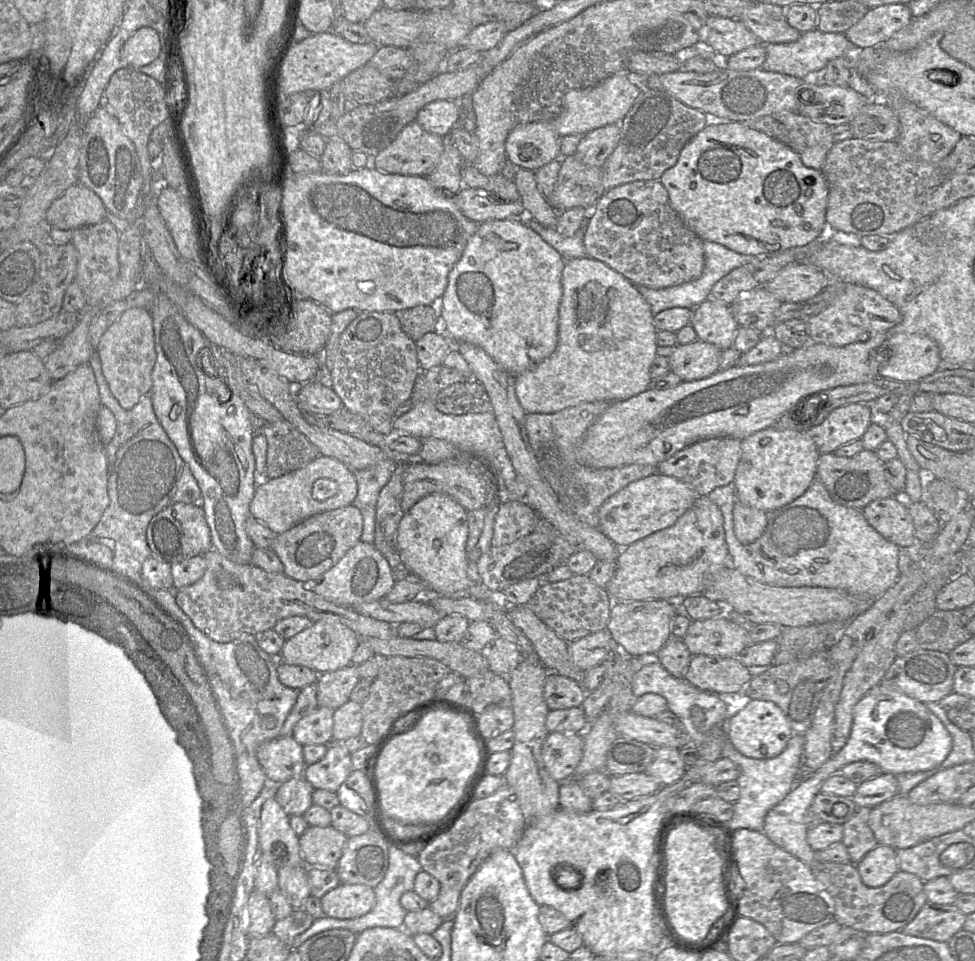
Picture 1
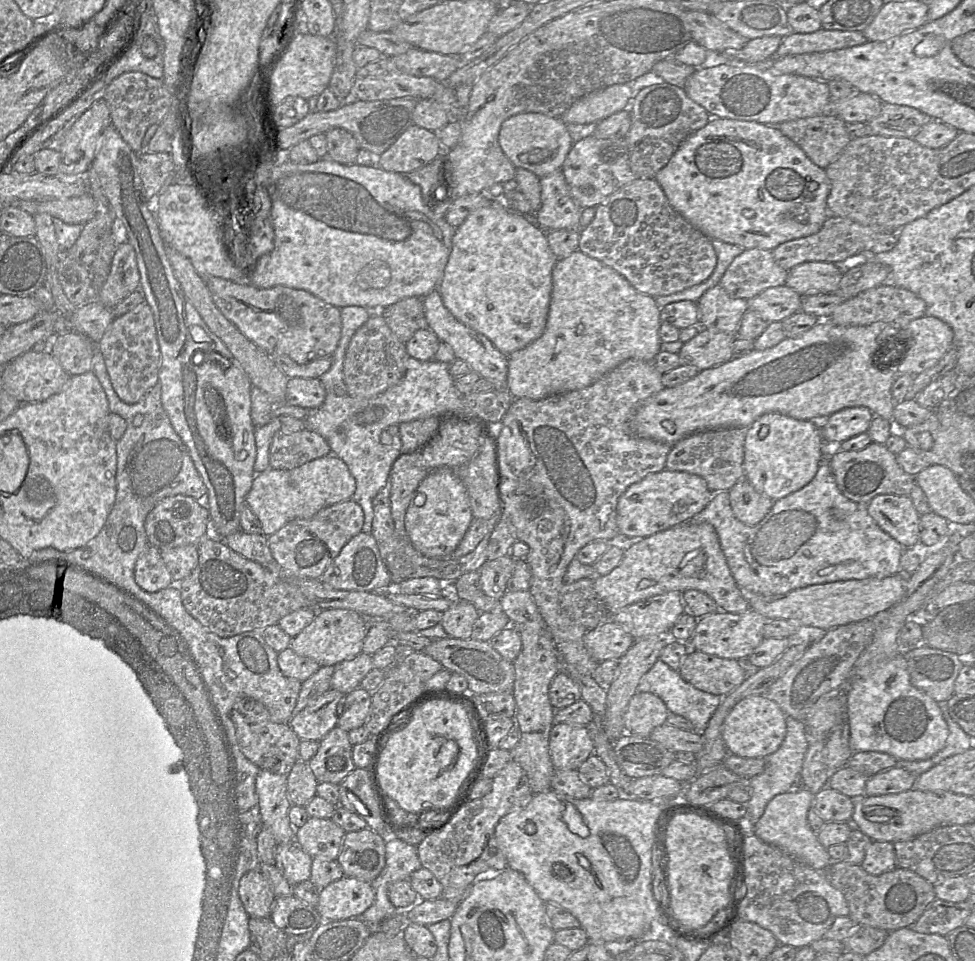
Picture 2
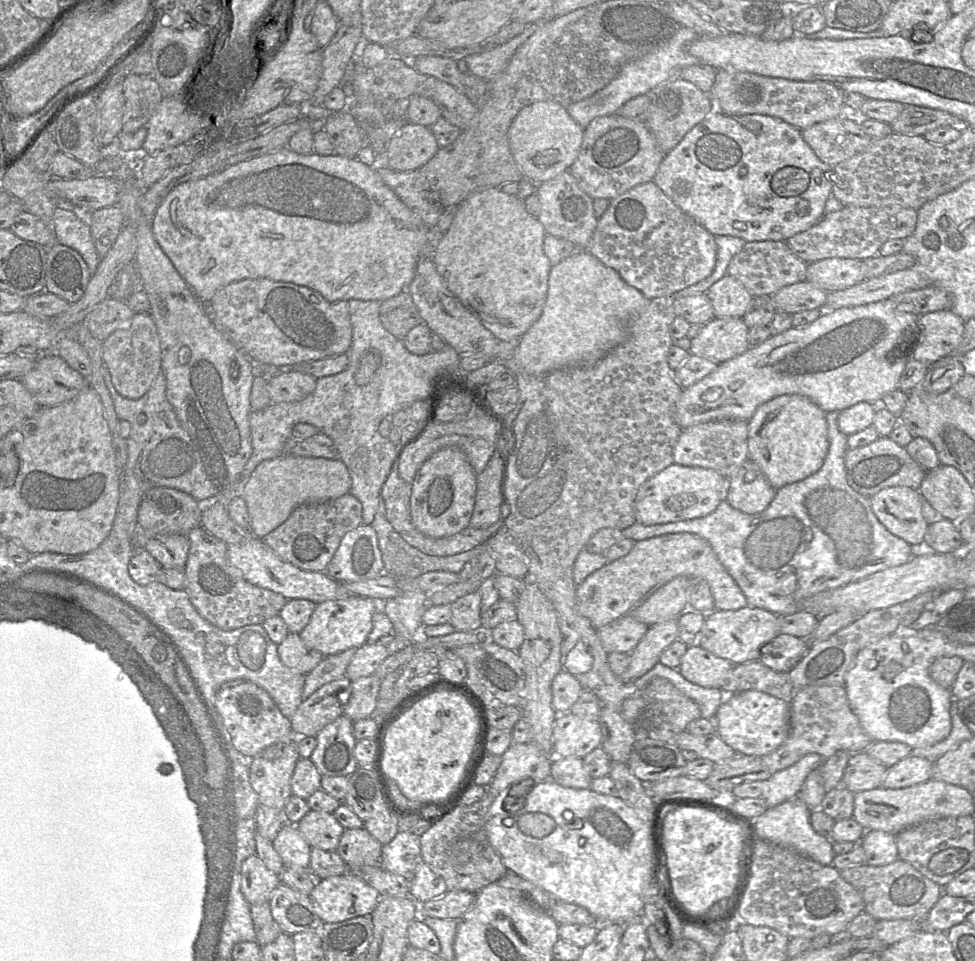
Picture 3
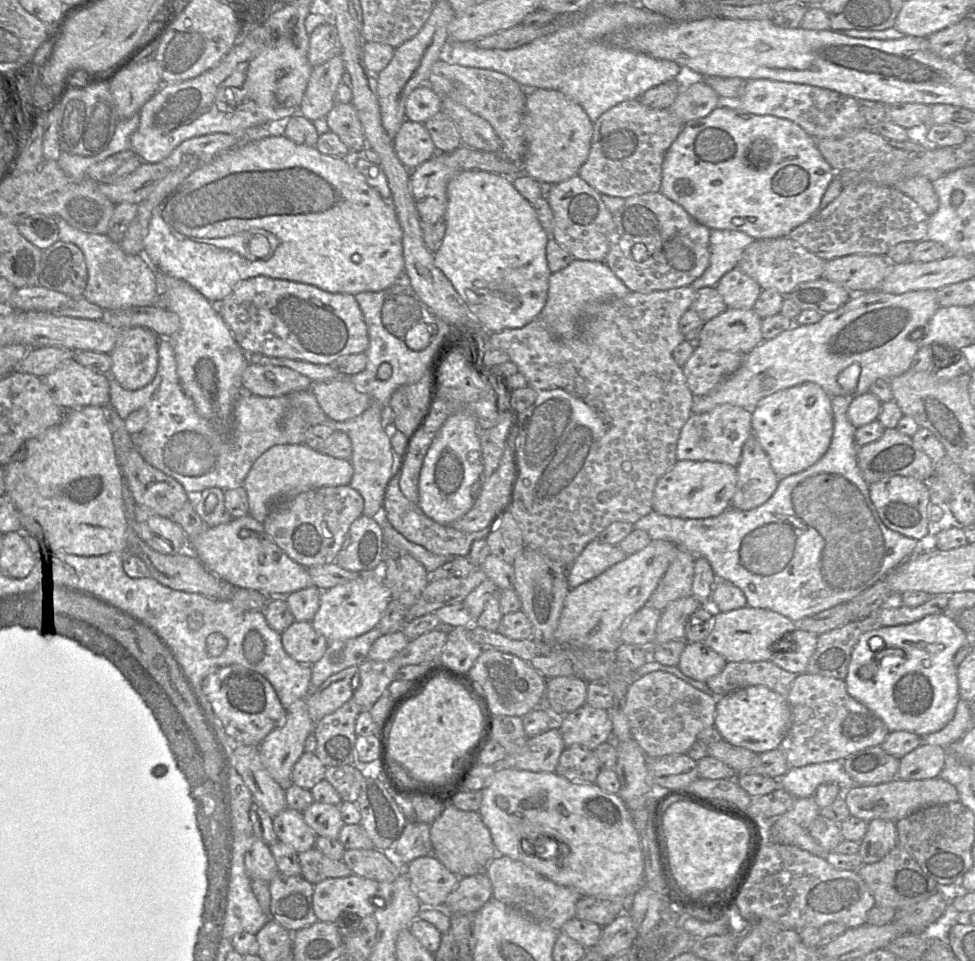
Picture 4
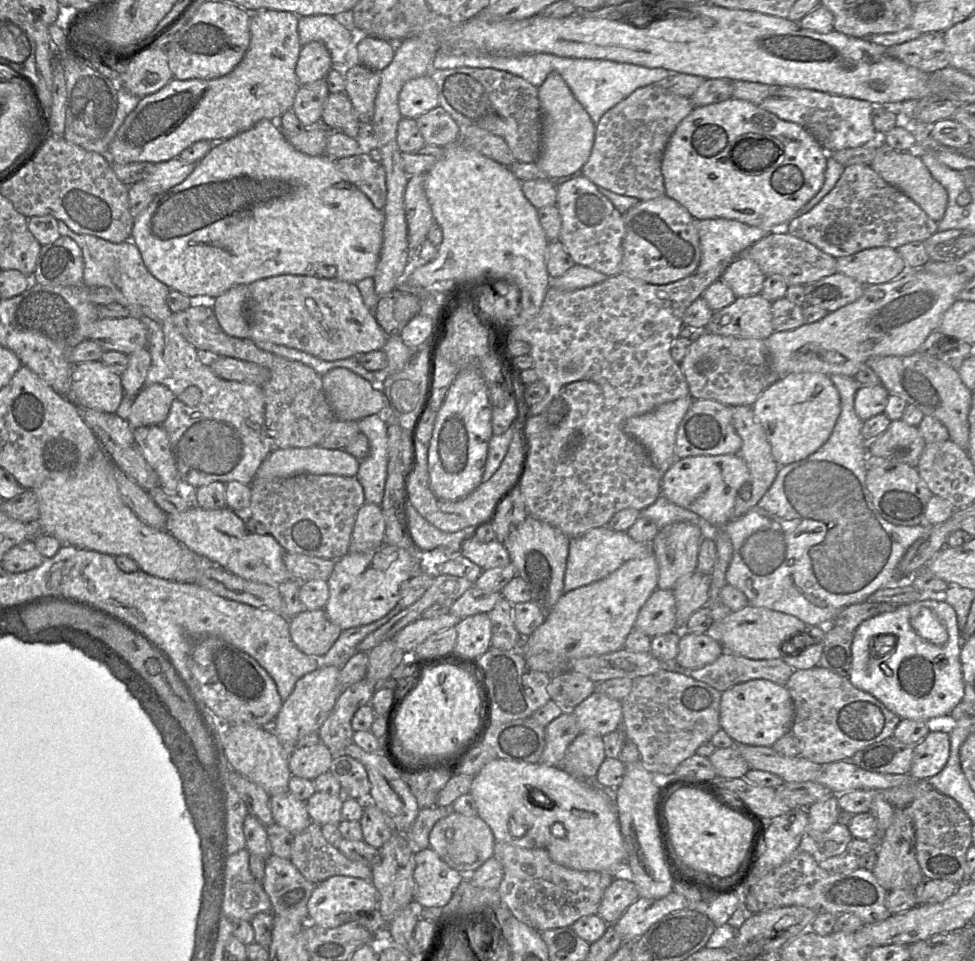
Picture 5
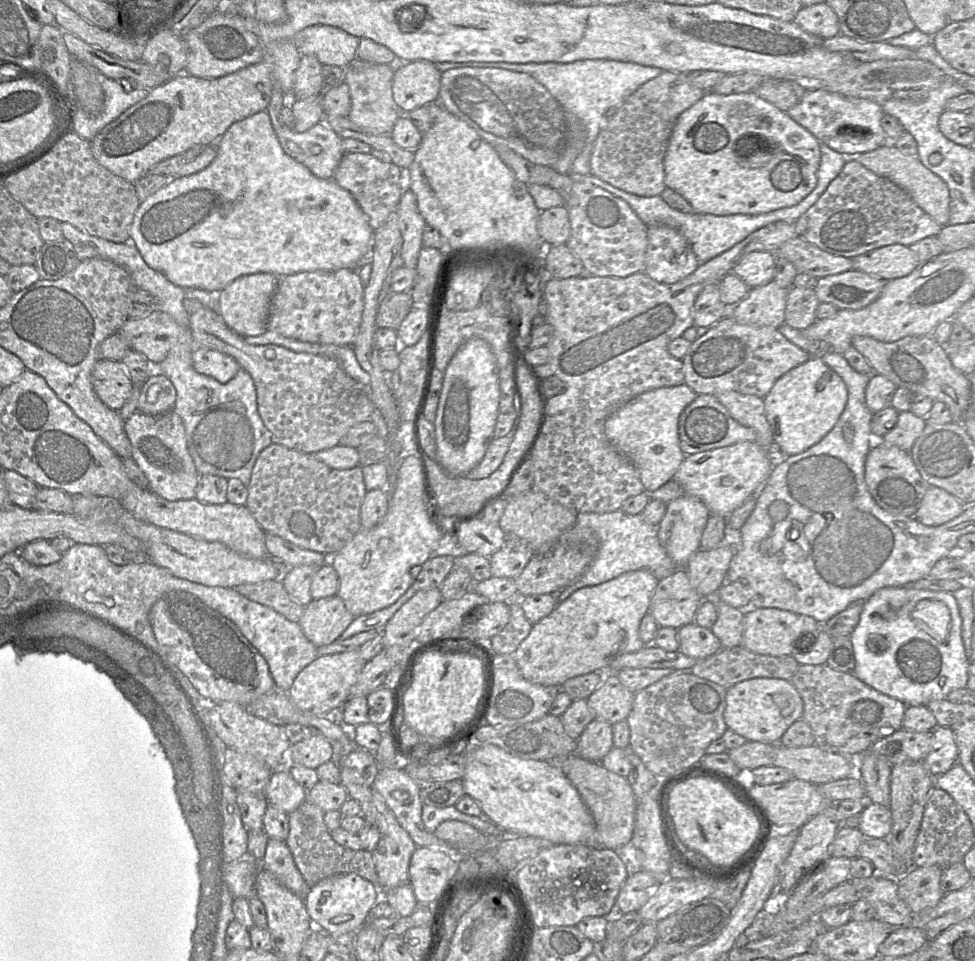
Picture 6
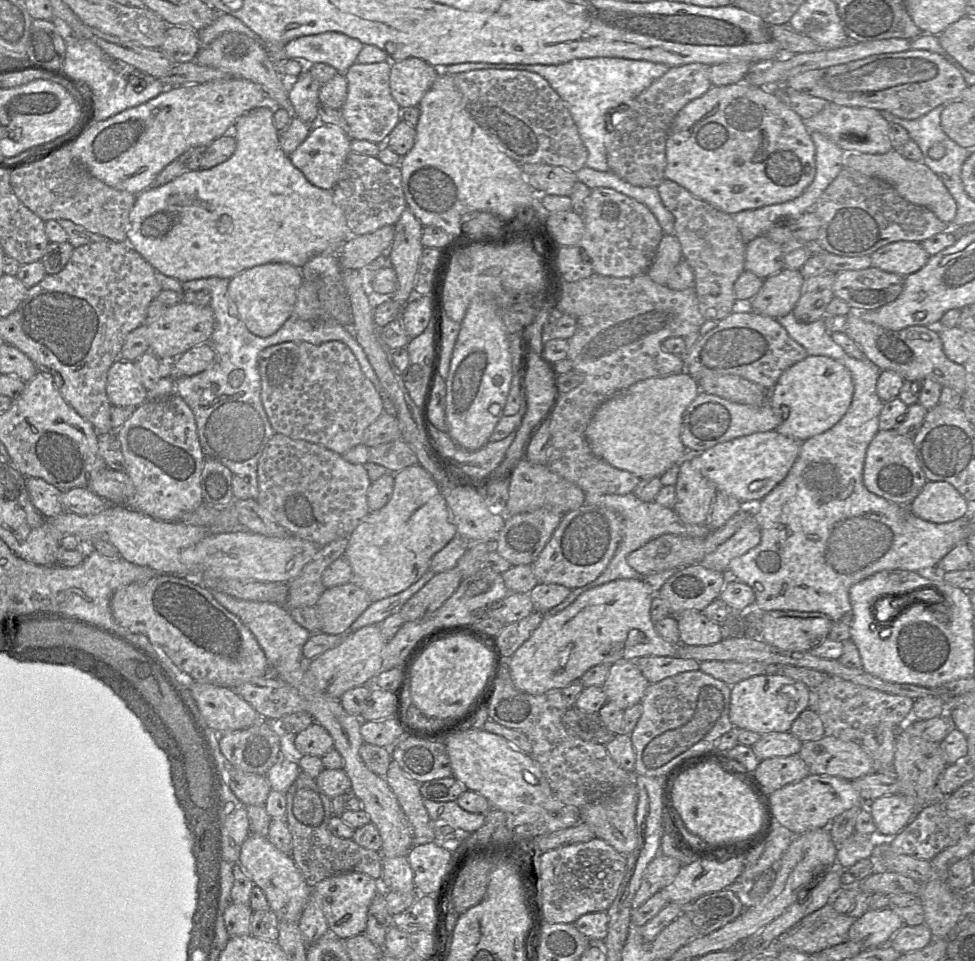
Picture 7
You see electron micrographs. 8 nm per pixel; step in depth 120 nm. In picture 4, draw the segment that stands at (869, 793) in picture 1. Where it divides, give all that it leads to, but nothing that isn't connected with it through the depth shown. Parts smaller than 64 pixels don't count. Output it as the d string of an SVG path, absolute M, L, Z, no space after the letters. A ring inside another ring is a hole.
M922 743L899 761L897 779L922 780L941 773L946 759L946 747Z

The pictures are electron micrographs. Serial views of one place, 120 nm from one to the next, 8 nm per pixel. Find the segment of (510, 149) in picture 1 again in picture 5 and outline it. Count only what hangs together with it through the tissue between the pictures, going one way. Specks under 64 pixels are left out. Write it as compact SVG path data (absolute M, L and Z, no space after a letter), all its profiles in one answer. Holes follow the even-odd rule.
M558 72L548 74L538 88L538 96L543 112L543 130L536 164L547 175L547 179L556 183L556 180L581 173L594 145L596 125Z

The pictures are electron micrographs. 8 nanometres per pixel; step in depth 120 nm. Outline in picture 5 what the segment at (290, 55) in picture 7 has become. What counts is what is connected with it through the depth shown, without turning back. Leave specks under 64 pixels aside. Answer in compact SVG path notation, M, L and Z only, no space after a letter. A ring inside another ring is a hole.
M308 15L299 17L298 34L301 42L301 47L302 45L305 45L312 41L322 42L330 52L332 68L343 71L344 78L345 72L352 66L359 63L356 46L358 34L349 25L346 25L341 17L336 17L334 15Z

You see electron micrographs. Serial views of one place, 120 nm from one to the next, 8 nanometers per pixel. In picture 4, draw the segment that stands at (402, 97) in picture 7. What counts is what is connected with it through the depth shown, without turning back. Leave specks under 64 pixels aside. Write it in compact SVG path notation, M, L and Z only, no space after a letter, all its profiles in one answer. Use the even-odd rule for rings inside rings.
M428 84L414 89L405 102L405 118L409 121L424 124L440 111L440 96Z

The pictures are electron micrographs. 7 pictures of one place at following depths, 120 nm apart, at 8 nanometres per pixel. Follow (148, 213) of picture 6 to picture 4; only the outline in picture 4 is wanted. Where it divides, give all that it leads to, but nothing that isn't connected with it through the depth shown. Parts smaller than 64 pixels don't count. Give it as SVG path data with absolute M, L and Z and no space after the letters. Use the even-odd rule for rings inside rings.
M275 129L259 140L243 142L221 152L177 186L153 211L143 253L157 270L187 282L210 302L223 300L240 281L256 276L310 284L330 293L356 295L360 292L387 291L400 279L404 273L402 237L394 207L366 182L365 177L353 166L352 158L322 154L315 146L296 144Z

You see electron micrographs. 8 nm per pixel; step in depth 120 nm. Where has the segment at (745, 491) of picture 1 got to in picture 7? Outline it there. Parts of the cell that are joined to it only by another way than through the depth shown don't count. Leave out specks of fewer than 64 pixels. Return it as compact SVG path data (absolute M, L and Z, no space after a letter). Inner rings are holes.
M809 355L804 360L802 360L802 361L794 364L790 368L788 368L780 376L780 378L778 379L776 384L773 386L773 388L769 392L767 392L768 401L769 401L770 405L772 406L772 408L775 412L775 415L777 416L778 421L779 421L779 425L775 430L778 431L780 434L782 434L786 437L792 438L798 442L804 442L814 436L820 435L820 434L828 431L832 427L834 427L840 421L840 419L845 415L845 413L847 412L847 410L849 409L849 407L851 405L853 393L854 393L854 385L853 385L853 381L852 381L852 376L851 376L850 371L844 365L842 365L841 363L837 362L836 360L826 357L826 356Z

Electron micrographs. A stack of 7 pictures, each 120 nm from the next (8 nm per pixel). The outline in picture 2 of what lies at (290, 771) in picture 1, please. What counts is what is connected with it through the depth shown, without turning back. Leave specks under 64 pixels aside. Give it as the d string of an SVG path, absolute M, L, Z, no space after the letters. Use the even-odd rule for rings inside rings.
M251 697L240 699L233 706L231 718L236 727L240 750L260 769L288 775L294 764L300 760L300 738L289 723L272 721L267 708L260 701Z

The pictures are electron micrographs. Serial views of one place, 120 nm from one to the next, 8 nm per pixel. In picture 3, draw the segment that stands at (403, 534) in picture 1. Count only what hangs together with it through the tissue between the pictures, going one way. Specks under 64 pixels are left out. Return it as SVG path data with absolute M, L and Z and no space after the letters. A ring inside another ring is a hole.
M447 447L433 454L422 464L412 483L410 516L414 527L433 538L451 536L467 528L474 509L476 477L459 449Z

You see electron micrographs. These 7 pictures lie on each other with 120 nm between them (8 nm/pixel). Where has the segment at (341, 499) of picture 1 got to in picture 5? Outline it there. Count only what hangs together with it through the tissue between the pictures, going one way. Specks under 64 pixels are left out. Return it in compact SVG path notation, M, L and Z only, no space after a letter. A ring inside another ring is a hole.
M275 448L262 461L255 477L265 480L287 478L299 474L338 475L353 477L360 461L344 449Z

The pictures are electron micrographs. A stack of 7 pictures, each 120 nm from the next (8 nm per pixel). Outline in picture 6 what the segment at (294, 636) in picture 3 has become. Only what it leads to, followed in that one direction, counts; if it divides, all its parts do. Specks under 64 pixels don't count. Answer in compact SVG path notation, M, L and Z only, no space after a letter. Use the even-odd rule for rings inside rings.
M338 595L312 600L298 622L306 638L316 647L336 641L355 617Z

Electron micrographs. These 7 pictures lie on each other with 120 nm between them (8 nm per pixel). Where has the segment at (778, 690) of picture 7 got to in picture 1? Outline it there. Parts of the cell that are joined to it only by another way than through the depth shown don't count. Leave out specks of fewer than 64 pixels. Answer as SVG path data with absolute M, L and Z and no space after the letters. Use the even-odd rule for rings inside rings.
M746 699L726 721L728 740L744 756L755 759L770 759L786 748L794 731L782 710L771 701Z

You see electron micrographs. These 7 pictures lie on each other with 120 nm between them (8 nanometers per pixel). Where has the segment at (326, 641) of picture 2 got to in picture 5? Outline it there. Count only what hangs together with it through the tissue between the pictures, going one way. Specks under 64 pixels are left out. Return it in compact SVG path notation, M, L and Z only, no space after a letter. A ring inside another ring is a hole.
M383 543L364 553L348 552L335 561L327 580L329 598L323 608L328 619L342 630L372 623L392 610L406 589L415 557L407 550Z

